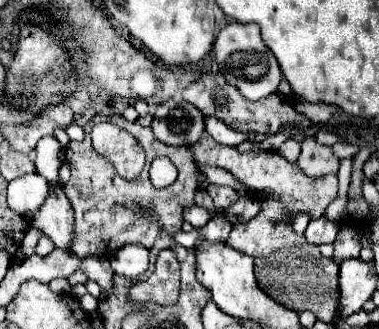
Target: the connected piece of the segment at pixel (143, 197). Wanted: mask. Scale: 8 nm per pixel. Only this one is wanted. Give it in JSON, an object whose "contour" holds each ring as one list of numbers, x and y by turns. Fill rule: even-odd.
{"contour":[[120,115,111,116,105,121,111,121,134,135,134,139,146,151,146,164,136,179,129,181,120,177,114,167,92,149,92,141,90,141,92,121,84,125,86,139,82,143,70,143,68,149,72,149,72,157,70,157,72,177,64,185,64,191,72,201,72,209,74,209,76,223,74,223,72,251,78,257,86,257,86,255,110,257,118,247,126,243,140,243,150,249,160,233,180,231,184,221,182,211,186,207,192,207,194,191,198,189,198,169,188,147,168,147,152,135,150,127,140,127,138,123,130,123],[156,157,168,157,178,167,178,181,166,189,156,189,150,183,150,163],[142,209,152,209,154,215,144,217,140,213]]}

